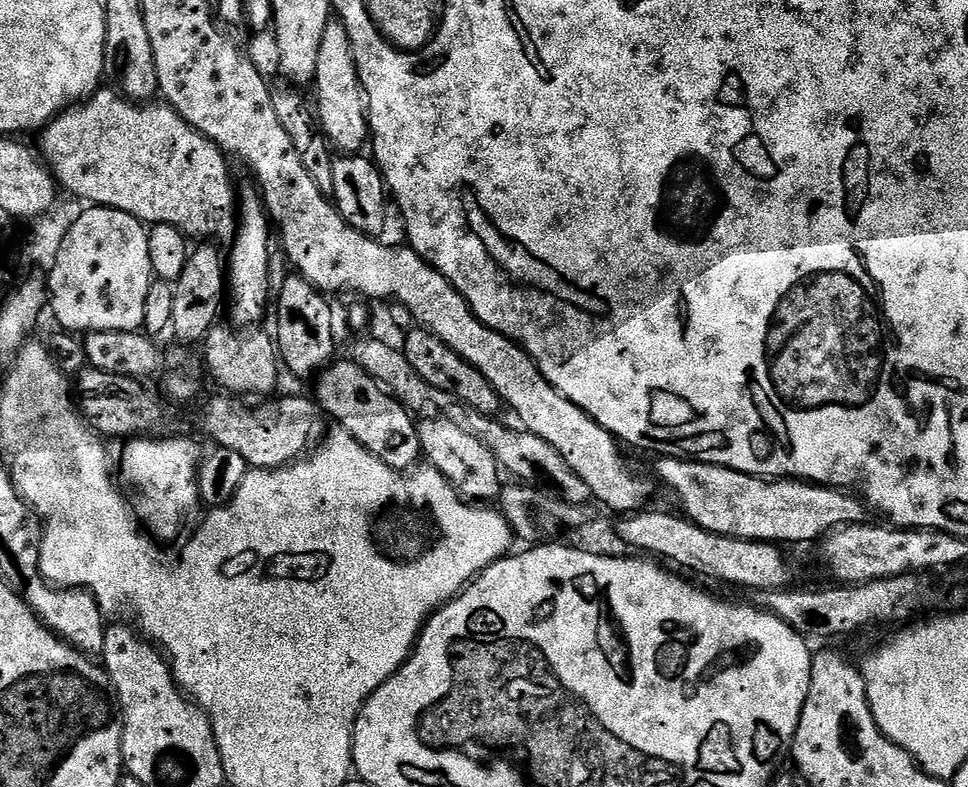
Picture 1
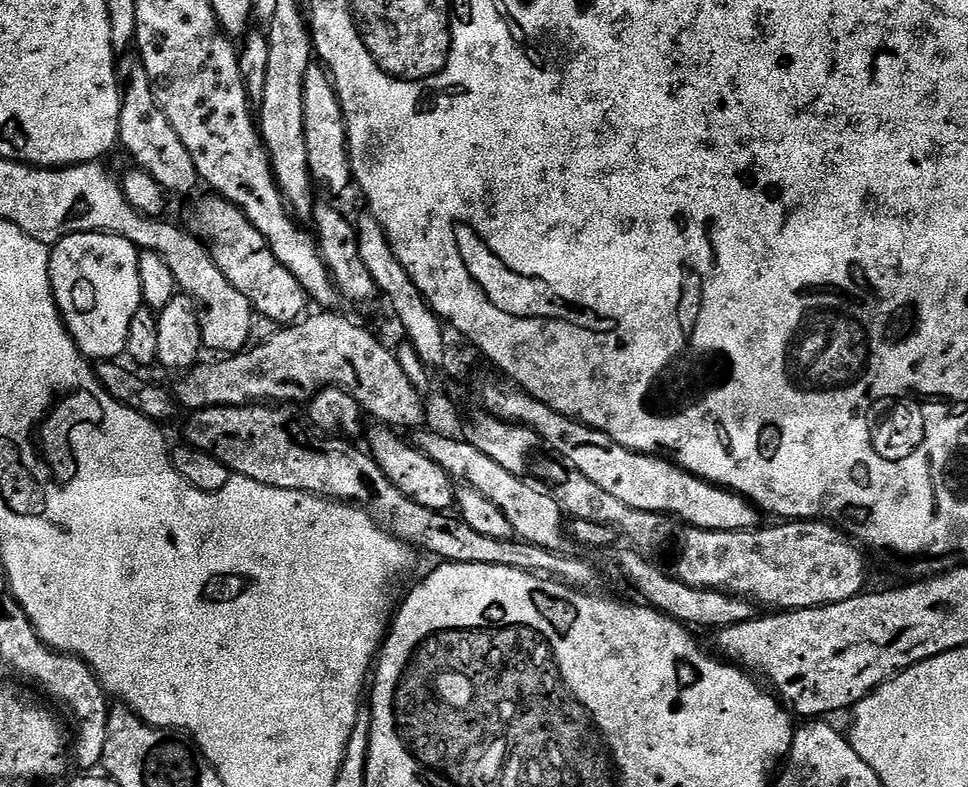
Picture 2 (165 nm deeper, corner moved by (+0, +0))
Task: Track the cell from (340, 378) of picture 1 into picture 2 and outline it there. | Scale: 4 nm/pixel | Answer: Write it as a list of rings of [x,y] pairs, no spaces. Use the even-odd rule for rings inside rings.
[[[372,426],[367,429],[366,443],[367,451],[378,462],[382,474],[406,494],[418,506],[426,506],[435,512],[448,512],[456,503],[456,488],[452,477],[428,457],[421,448],[417,448],[411,439],[403,440],[401,433],[391,426]]]

